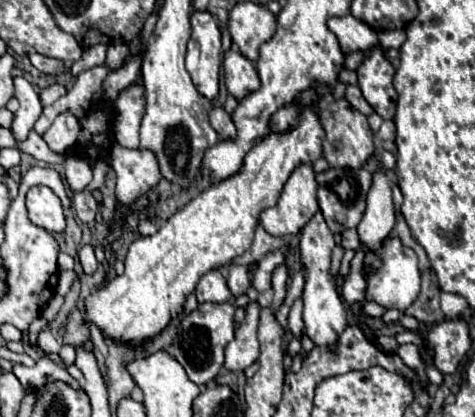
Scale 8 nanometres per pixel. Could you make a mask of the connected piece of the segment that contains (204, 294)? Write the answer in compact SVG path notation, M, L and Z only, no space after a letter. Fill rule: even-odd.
M209 270L205 276L201 276L195 294L199 302L219 302L221 304L233 298L227 286L227 278L223 276L221 270Z

